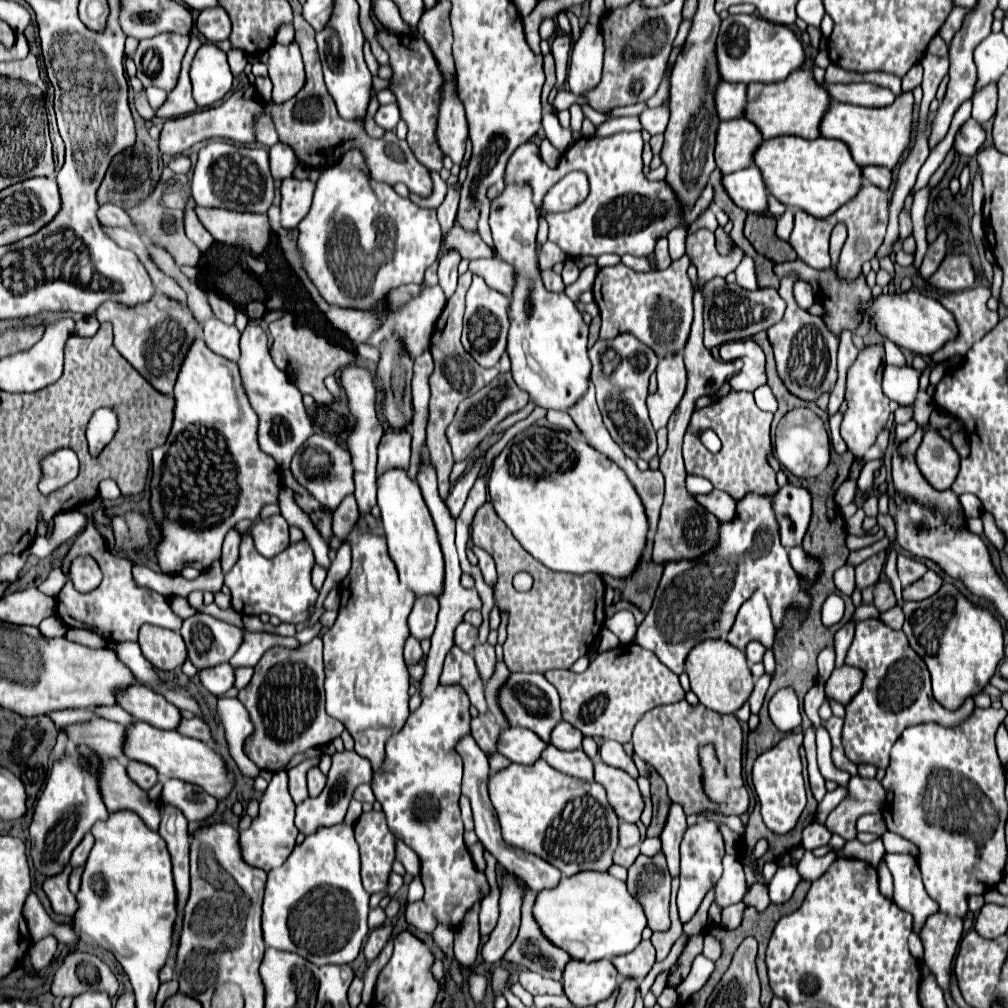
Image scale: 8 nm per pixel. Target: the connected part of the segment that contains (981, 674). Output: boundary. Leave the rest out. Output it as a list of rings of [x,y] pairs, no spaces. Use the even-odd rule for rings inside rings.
[[[945,582],[937,594],[921,602],[899,602],[905,612],[903,632],[911,648],[923,658],[931,672],[933,696],[947,708],[957,710],[967,698],[973,698],[989,686],[1003,658],[1003,626],[991,610],[973,606],[955,584]],[[939,638],[939,646],[937,646]]]

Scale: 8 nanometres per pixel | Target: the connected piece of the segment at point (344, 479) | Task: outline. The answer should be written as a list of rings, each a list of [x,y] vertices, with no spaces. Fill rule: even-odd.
[[[325,434],[325,436],[313,436],[313,440],[307,440],[307,444],[303,446],[303,452],[299,450],[291,462],[291,472],[295,476],[295,480],[319,502],[327,504],[331,510],[335,510],[341,500],[349,494],[353,494],[355,490],[355,482],[353,482],[353,466],[351,466],[351,454],[345,447],[341,448],[333,436]]]

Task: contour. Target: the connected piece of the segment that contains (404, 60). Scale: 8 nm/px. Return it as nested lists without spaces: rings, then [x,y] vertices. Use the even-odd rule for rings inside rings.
[[[379,30],[379,44],[389,52],[389,62],[393,66],[393,78],[397,80],[393,94],[397,96],[397,104],[401,110],[401,118],[409,126],[407,142],[417,156],[417,160],[427,170],[441,170],[443,168],[444,155],[437,142],[437,120],[439,120],[439,106],[441,106],[441,94],[445,76],[439,70],[439,62],[435,60],[429,44],[419,36],[407,36],[407,34],[389,34],[385,30]]]

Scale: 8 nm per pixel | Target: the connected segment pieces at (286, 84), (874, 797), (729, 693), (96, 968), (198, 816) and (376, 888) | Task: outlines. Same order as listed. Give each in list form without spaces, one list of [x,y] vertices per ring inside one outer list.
[[[297,42],[289,46],[273,44],[269,48],[269,78],[273,82],[273,100],[285,102],[295,96],[305,84],[303,60]]]
[[[853,776],[849,780],[847,798],[827,818],[827,830],[839,834],[847,842],[855,840],[857,818],[867,812],[881,812],[883,802],[885,802],[885,790],[881,782]]]
[[[707,640],[697,644],[687,656],[685,670],[691,680],[691,690],[699,702],[717,714],[735,714],[749,700],[755,686],[743,650],[727,644],[727,640]]]
[[[71,952],[55,972],[51,992],[59,998],[75,998],[89,990],[107,992],[109,998],[115,998],[119,982],[109,970],[109,966],[95,954]]]
[[[165,780],[161,804],[175,804],[189,822],[205,822],[217,812],[217,800],[203,792],[195,784],[187,784],[183,780]]]
[[[363,812],[361,818],[355,822],[355,840],[359,844],[359,852],[361,852],[361,880],[363,886],[369,894],[375,892],[385,892],[387,884],[389,884],[389,874],[391,874],[391,866],[395,862],[395,836],[391,834],[391,830],[387,828],[385,822],[385,814],[383,812]]]

